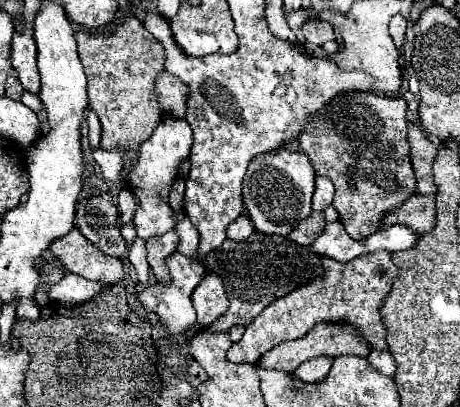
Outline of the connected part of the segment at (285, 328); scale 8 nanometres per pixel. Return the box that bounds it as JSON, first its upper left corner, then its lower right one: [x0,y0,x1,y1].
[227,250,399,364]

